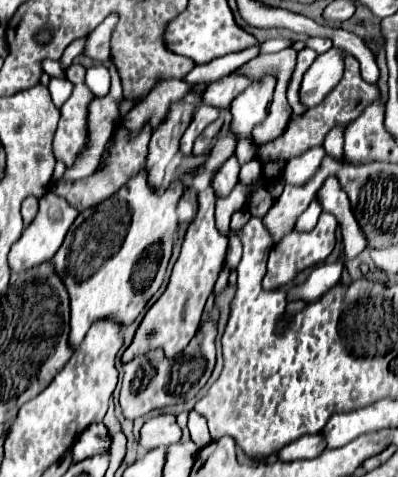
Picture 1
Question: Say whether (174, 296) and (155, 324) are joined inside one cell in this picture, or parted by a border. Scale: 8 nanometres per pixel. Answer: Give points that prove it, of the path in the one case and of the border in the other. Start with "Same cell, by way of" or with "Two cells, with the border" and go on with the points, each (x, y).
Same cell, by way of (166, 310)

